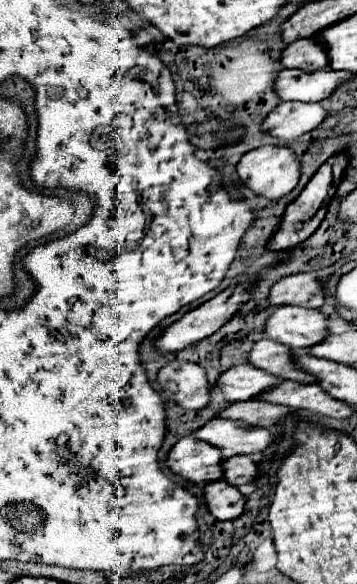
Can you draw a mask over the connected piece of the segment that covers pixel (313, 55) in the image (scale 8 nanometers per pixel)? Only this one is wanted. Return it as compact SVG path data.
M297 39L291 45L287 45L281 53L279 63L285 69L301 69L301 71L317 71L325 69L325 51L319 43L313 43L313 39Z

